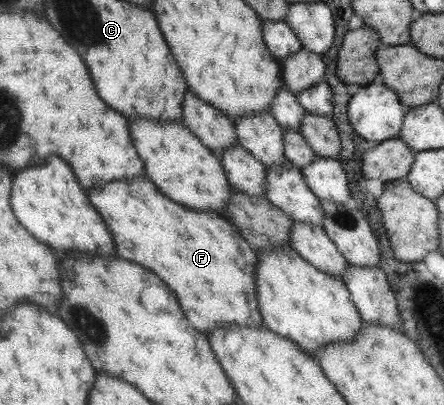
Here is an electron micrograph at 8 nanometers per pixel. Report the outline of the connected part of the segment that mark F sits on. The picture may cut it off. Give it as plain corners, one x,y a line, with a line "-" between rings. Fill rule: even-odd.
138,176
126,182
108,182
88,190
89,203
104,220
116,254
124,260
134,260
146,270
154,272
176,296
186,320
192,328
208,334
214,326
232,323
241,327
264,326
256,304
254,267
256,252
238,234
236,228
224,216
210,211
187,209
164,198
156,192
156,186
146,178

